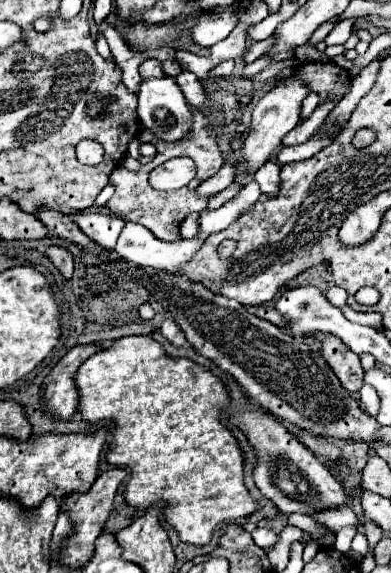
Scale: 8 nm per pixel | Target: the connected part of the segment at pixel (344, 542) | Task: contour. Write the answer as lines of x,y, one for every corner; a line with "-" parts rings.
346,527
346,529
338,531
336,533
336,541
334,541
334,549
338,549
340,553
350,551
350,543
352,543
354,535
356,535
356,529
354,527

